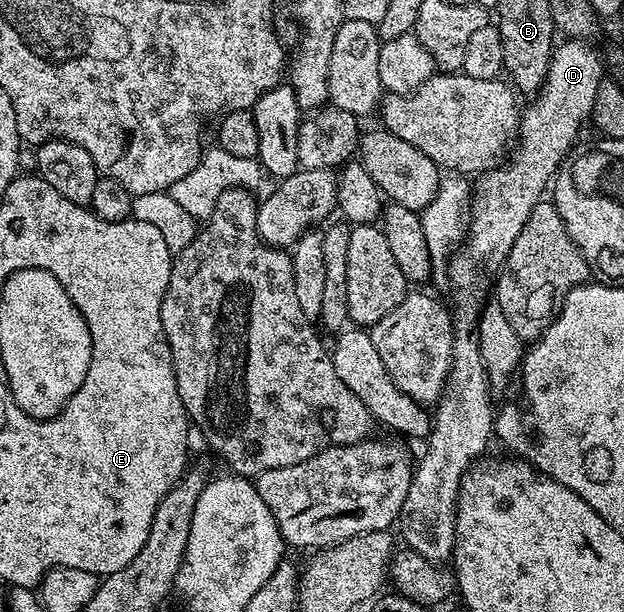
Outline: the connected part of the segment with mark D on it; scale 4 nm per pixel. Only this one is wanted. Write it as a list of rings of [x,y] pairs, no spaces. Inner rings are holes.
[[[572,38],[564,42],[566,44],[558,43],[553,49],[541,91],[520,113],[519,131],[511,155],[500,166],[476,177],[467,235],[447,264],[454,288],[451,308],[453,365],[449,367],[444,392],[435,405],[435,419],[424,445],[425,457],[416,461],[411,490],[407,490],[399,517],[399,529],[409,543],[406,545],[434,562],[448,561],[453,555],[461,483],[475,461],[486,455],[485,447],[495,436],[495,395],[489,387],[488,371],[483,366],[477,337],[479,317],[487,300],[485,295],[491,292],[491,277],[505,265],[511,246],[515,246],[515,238],[519,238],[519,230],[523,230],[523,222],[527,222],[531,210],[542,203],[544,196],[541,195],[544,192],[546,195],[558,168],[566,163],[569,147],[576,142],[581,123],[592,117],[595,90],[599,90],[607,76],[602,53],[589,45],[592,43]]]

